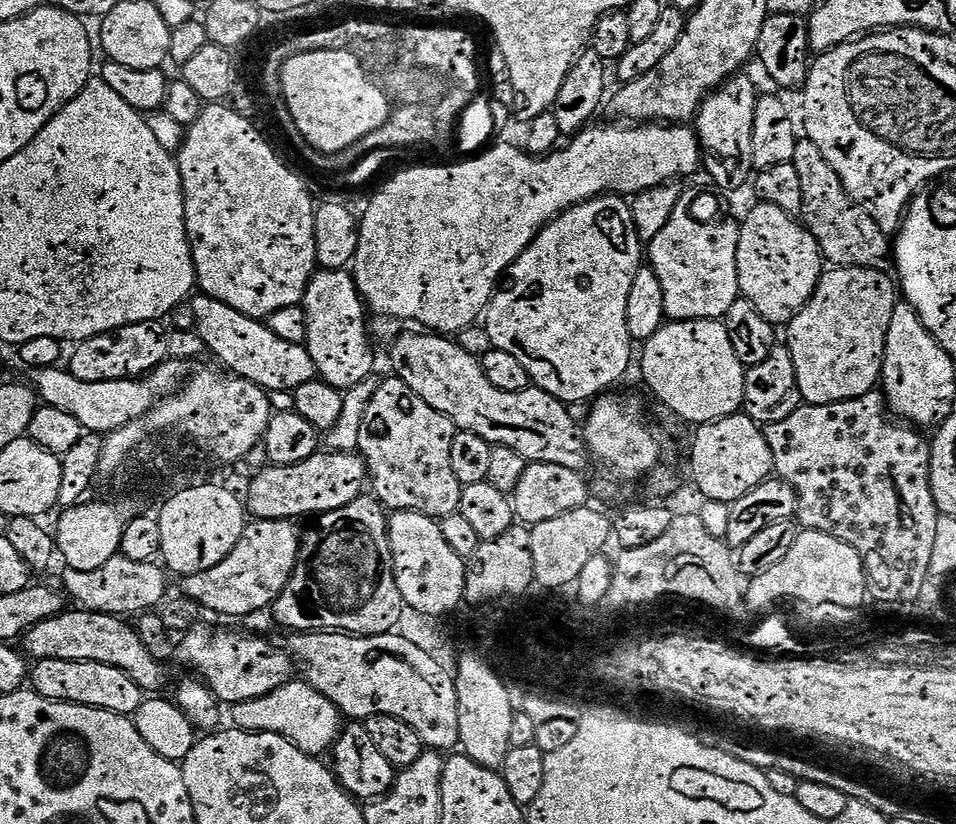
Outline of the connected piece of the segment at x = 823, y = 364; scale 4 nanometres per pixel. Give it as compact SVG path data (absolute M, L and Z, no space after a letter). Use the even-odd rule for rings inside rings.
M839 266L828 271L816 283L808 305L797 312L786 328L786 347L794 358L796 386L806 404L853 400L877 387L888 327L896 312L896 296L898 300L897 285L887 271Z

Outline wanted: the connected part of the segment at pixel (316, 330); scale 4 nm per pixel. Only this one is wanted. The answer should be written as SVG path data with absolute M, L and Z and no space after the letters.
M339 268L317 271L304 292L302 307L306 318L308 356L316 367L319 379L329 384L331 388L347 390L347 388L358 387L371 374L372 367L376 364L376 356L372 353L372 344L368 341L368 324L364 321L366 305L360 298L360 291L356 289L353 273Z

